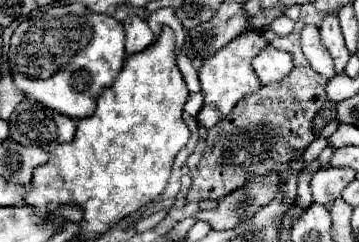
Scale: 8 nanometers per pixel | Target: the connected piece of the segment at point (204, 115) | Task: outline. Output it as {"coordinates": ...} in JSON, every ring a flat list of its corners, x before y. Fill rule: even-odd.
{"coordinates":[[251,29,241,33,241,37,235,37,229,45,225,45,225,49,219,49,215,55,207,57,203,67,199,69,199,81,201,81,201,93,205,97,203,109,197,115,197,121,205,127,213,127,221,117,225,117,227,113,231,113,231,109,237,105,237,101,241,101,243,97,255,93,261,83,257,81,257,75,253,71,251,61,269,45,269,41,265,39,263,31]]}

